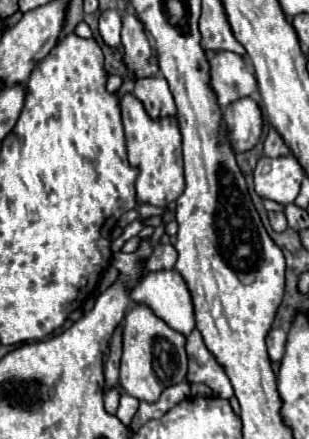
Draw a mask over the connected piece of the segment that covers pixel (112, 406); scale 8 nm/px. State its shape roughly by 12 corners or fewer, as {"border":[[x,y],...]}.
{"border":[[120,385],[106,391],[106,411],[116,413],[122,395]]}

